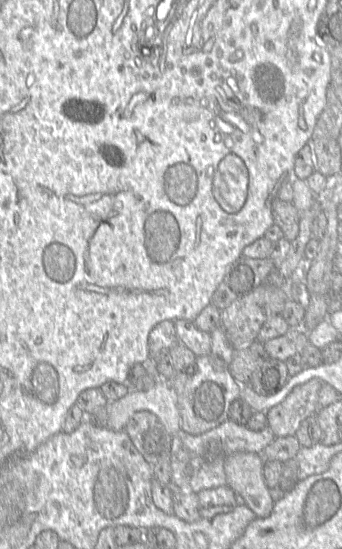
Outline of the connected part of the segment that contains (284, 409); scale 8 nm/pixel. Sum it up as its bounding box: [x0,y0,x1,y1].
[266,378,323,438]

